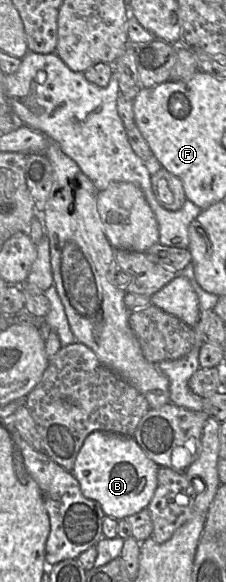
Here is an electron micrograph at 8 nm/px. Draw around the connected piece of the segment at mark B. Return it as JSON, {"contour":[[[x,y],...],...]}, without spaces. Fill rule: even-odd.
{"contour":[[[93,431],[85,438],[71,474],[86,498],[97,501],[105,516],[119,521],[148,507],[157,487],[158,469],[133,437]]]}

